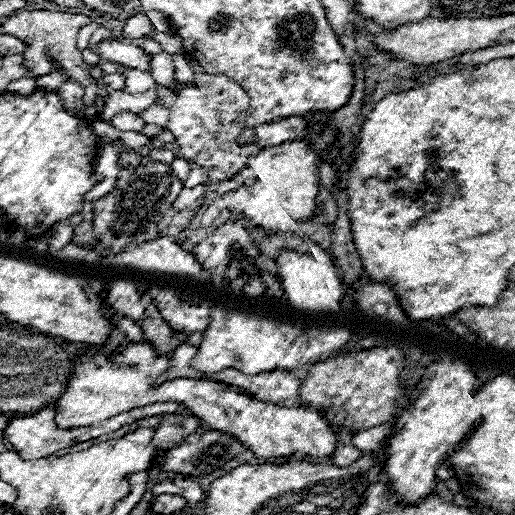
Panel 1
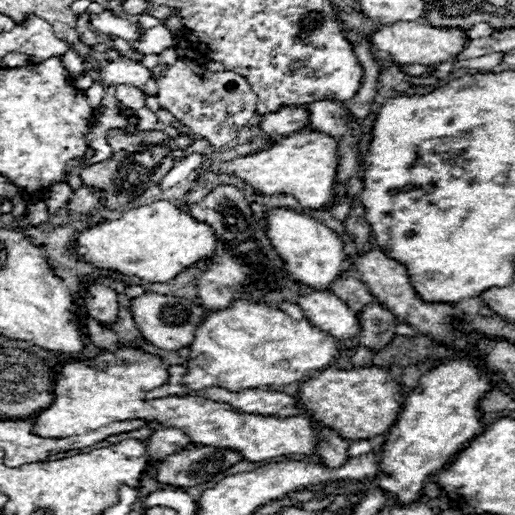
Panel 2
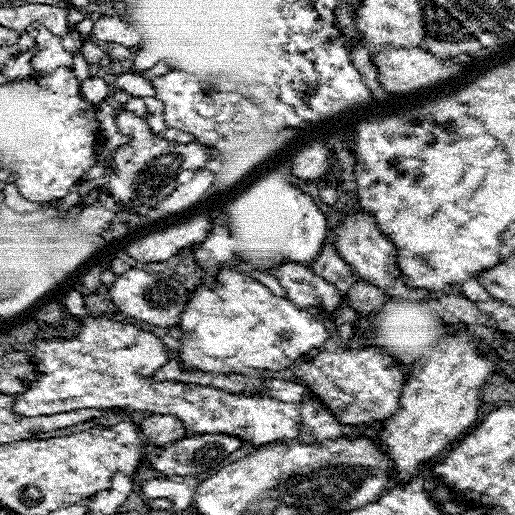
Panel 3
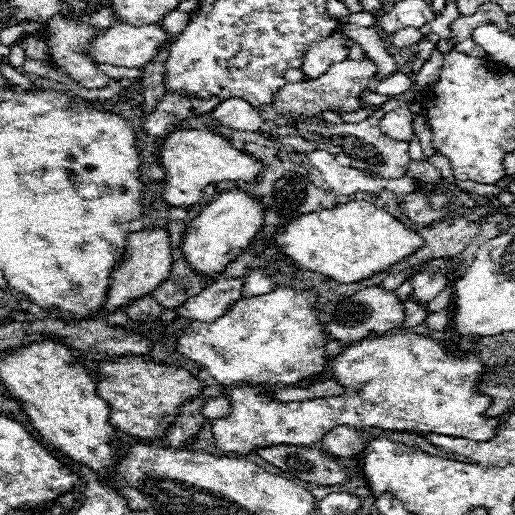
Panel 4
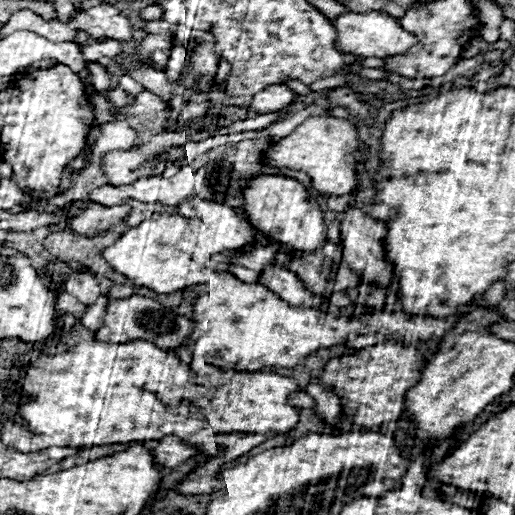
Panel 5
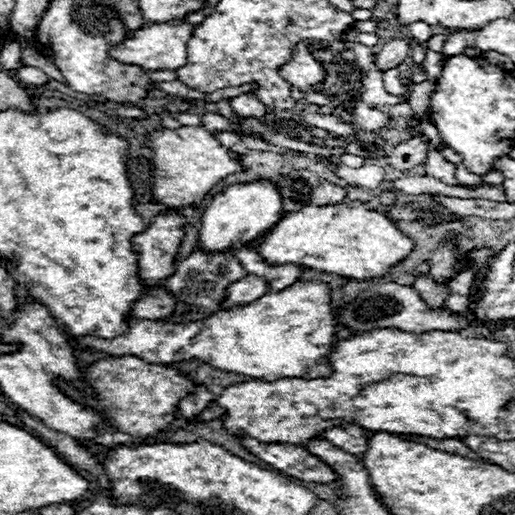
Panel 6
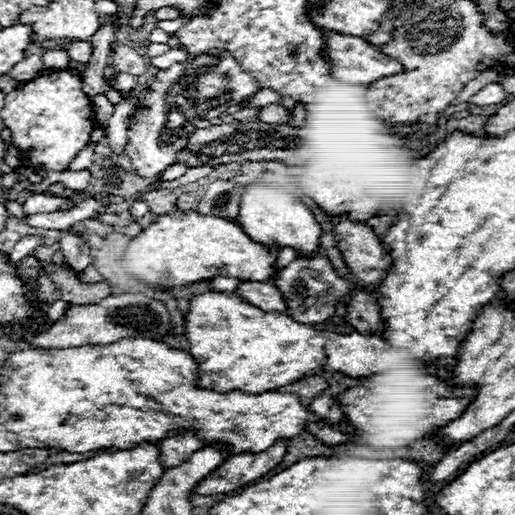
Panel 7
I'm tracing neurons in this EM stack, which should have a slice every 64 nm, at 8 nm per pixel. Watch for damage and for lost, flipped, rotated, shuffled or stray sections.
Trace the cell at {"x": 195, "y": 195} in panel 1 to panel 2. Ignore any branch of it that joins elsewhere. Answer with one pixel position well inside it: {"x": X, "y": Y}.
{"x": 182, "y": 169}

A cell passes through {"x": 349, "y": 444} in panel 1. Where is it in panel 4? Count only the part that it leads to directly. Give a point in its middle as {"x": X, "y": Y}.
{"x": 187, "y": 423}

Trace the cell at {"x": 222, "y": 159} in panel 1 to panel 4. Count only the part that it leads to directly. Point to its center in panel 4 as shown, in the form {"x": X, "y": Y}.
{"x": 337, "y": 93}

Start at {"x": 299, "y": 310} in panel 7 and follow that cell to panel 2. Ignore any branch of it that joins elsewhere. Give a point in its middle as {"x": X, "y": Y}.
{"x": 356, "y": 293}

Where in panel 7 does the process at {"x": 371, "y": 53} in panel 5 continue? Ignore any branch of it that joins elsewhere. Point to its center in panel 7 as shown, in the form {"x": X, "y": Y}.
{"x": 355, "y": 62}

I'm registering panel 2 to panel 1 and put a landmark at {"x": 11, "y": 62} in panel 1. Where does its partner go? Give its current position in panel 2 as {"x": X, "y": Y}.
{"x": 6, "y": 38}

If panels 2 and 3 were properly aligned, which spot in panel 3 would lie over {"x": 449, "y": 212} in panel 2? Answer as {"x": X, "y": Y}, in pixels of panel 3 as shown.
{"x": 436, "y": 185}

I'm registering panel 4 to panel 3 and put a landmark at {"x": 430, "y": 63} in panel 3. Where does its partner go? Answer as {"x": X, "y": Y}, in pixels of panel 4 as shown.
{"x": 97, "y": 37}

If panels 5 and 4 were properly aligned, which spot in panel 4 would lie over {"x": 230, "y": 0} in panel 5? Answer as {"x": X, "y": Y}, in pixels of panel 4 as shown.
{"x": 282, "y": 11}

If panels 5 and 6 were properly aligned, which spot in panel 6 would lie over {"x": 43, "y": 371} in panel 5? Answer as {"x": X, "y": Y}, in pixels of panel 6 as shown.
{"x": 480, "y": 359}

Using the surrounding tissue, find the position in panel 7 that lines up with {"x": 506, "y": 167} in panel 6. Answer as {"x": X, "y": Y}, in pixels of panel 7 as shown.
{"x": 18, "y": 177}

